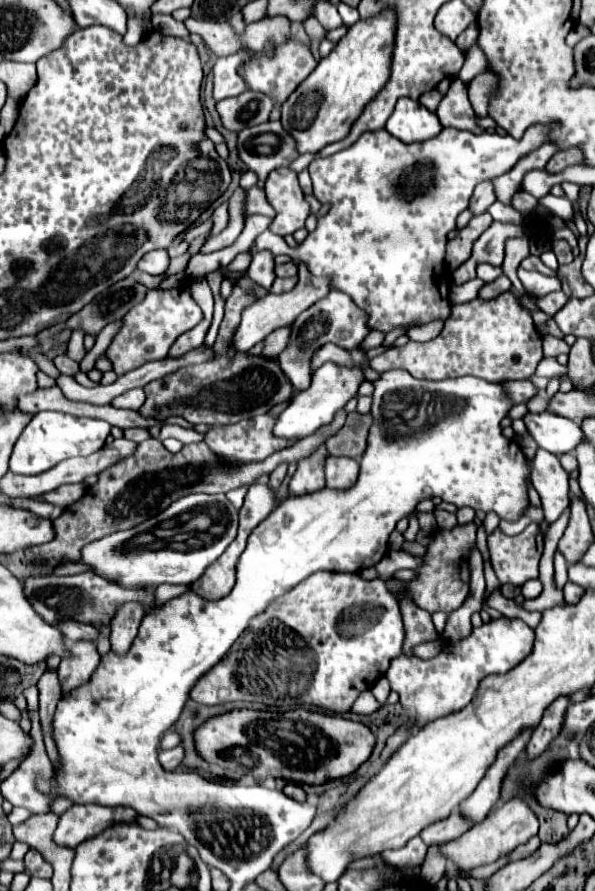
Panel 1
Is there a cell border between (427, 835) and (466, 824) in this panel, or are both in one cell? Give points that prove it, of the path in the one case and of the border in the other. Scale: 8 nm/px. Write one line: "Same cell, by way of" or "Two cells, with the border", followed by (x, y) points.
Same cell, by way of (446, 834)

